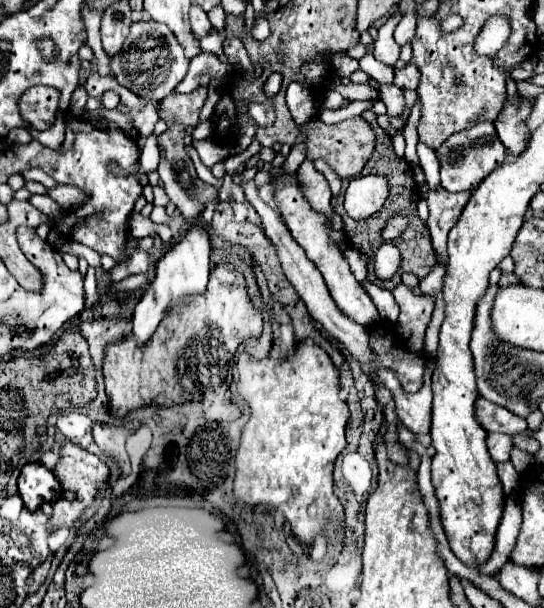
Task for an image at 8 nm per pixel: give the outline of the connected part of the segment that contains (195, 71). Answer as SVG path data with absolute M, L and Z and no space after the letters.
M201 52L199 56L195 56L189 64L187 76L183 78L183 82L177 86L177 92L189 94L193 92L197 86L207 86L211 80L219 80L223 82L229 74L233 72L231 64L221 62L215 54L207 54Z

